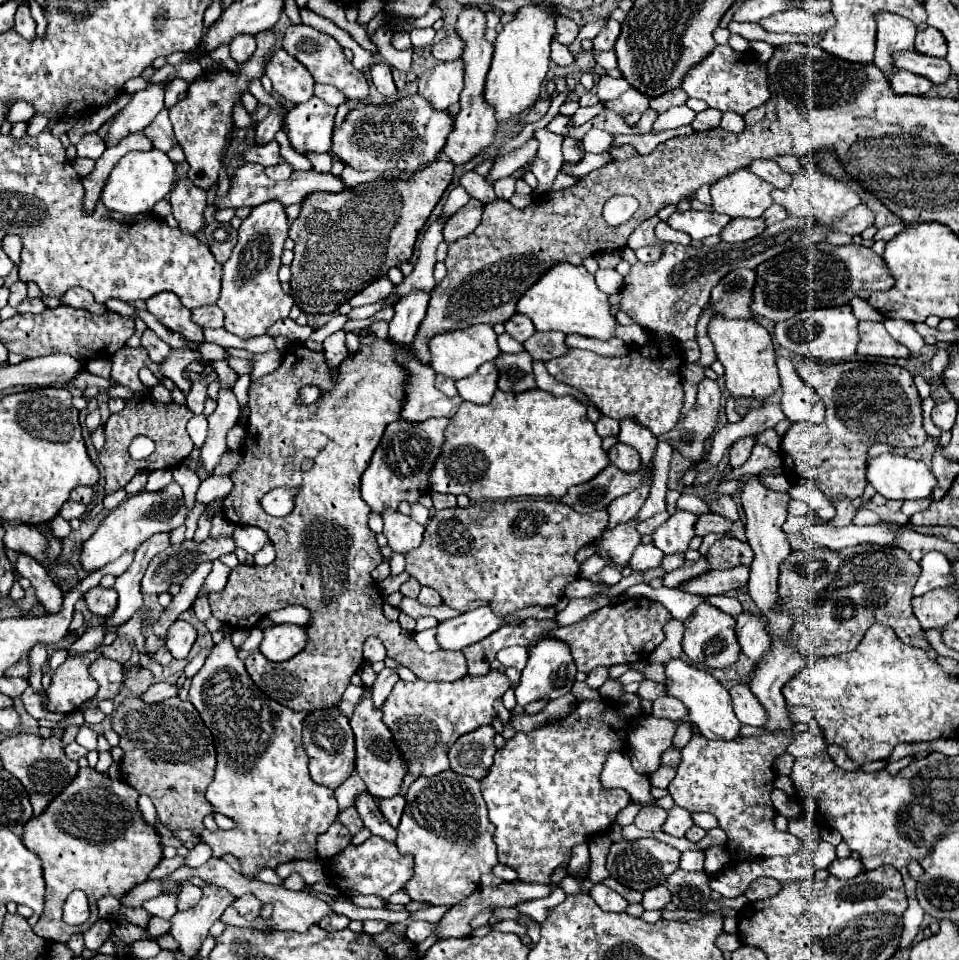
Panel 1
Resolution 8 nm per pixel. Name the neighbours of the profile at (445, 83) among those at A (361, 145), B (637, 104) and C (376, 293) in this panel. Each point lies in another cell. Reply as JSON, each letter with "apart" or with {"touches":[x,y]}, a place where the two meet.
{"A":{"touches":[430,102]},"B":"apart","C":"apart"}

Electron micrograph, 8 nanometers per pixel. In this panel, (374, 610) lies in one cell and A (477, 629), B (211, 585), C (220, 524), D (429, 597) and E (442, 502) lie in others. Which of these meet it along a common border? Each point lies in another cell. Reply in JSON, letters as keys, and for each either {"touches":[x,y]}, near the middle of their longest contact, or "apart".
{"A":{"touches":[450,649]},"B":{"touches":[224,586]},"C":{"touches":[227,519]},"D":"apart","E":"apart"}

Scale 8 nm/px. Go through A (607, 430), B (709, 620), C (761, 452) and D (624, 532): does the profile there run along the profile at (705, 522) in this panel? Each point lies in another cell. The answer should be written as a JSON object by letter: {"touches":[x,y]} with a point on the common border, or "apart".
{"A":"apart","B":"apart","C":"apart","D":"apart"}

